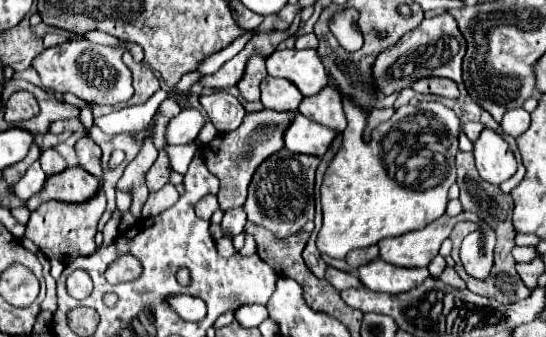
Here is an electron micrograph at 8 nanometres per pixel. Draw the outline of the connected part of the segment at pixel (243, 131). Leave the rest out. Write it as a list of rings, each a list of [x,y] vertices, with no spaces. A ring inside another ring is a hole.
[[[262,109],[258,113],[248,113],[238,129],[234,129],[230,133],[222,133],[208,145],[202,145],[202,159],[206,161],[206,167],[210,169],[210,173],[214,173],[220,179],[218,201],[220,201],[222,211],[244,205],[246,189],[250,185],[254,171],[266,157],[270,157],[272,153],[276,153],[284,147],[282,137],[284,137],[286,129],[290,127],[290,121],[296,115],[298,115],[298,111],[278,113],[278,111],[268,111],[268,109]]]

